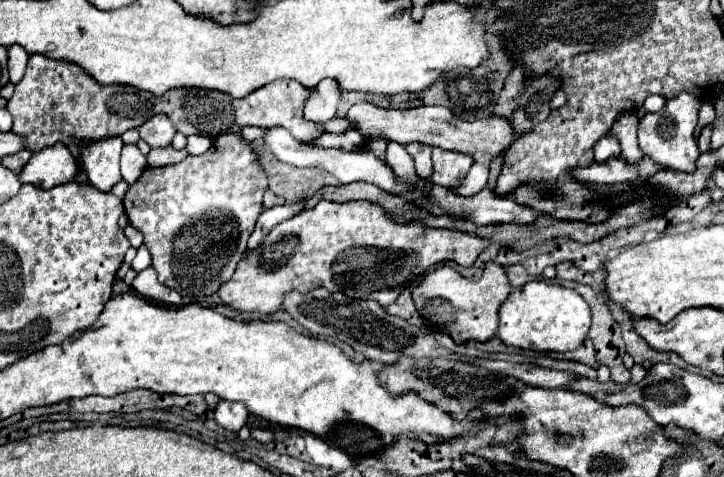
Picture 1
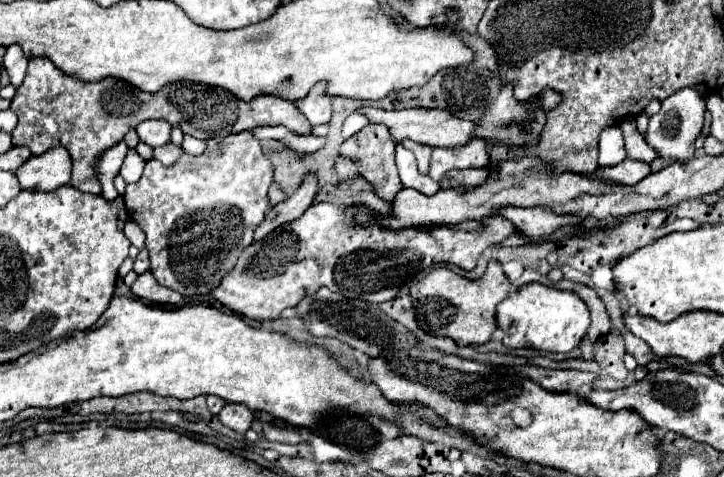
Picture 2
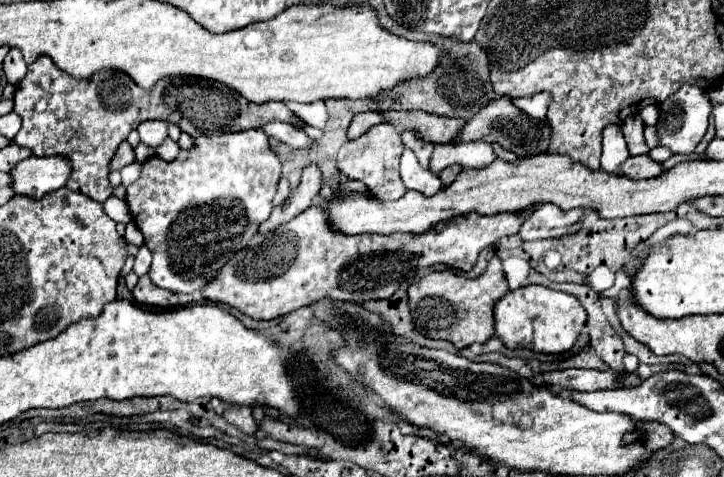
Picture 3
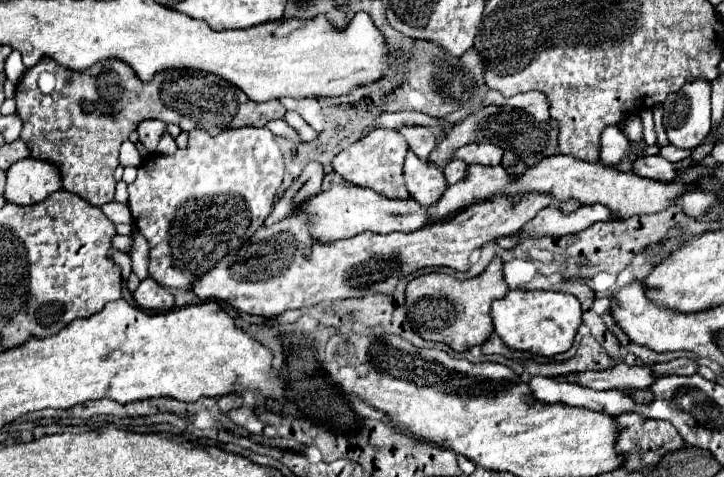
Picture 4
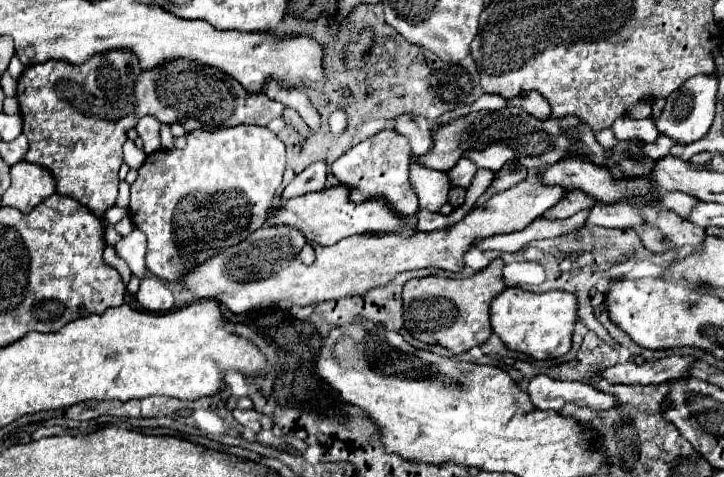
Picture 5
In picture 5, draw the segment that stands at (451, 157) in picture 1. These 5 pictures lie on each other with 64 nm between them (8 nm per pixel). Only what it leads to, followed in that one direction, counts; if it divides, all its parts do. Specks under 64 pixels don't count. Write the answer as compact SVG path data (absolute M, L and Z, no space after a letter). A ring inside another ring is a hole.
M492 144L486 150L474 150L474 152L466 152L466 158L470 158L478 168L488 168L492 172L498 172L506 162L514 160L516 154L512 148L504 146L504 144Z

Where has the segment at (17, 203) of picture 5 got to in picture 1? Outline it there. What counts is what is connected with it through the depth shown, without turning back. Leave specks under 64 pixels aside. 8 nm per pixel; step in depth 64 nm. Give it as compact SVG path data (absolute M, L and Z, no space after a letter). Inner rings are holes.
M54 144L34 152L18 178L22 184L50 190L76 178L76 160L72 160L72 152L64 144Z

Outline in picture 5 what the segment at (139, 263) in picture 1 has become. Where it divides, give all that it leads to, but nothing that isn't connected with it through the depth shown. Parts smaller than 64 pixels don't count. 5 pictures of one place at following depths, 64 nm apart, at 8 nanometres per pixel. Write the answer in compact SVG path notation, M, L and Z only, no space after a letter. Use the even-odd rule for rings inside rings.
M134 228L128 236L120 238L114 244L116 254L128 262L130 270L134 276L144 278L146 274L146 266L144 266L144 252L146 252L146 236L144 232L140 232L138 228Z

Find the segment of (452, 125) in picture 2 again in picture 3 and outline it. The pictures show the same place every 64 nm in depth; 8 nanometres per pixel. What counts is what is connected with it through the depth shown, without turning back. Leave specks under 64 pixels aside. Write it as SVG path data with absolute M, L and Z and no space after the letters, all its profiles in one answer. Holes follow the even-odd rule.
M384 112L388 124L396 130L418 130L424 140L434 144L448 144L452 142L464 126L462 118L440 118L426 112Z

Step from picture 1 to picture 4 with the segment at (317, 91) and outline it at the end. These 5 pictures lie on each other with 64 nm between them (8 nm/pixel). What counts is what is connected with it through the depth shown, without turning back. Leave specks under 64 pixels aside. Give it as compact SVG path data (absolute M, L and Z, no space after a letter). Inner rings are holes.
M284 98L280 100L288 110L296 110L316 132L324 128L324 114L316 98Z

